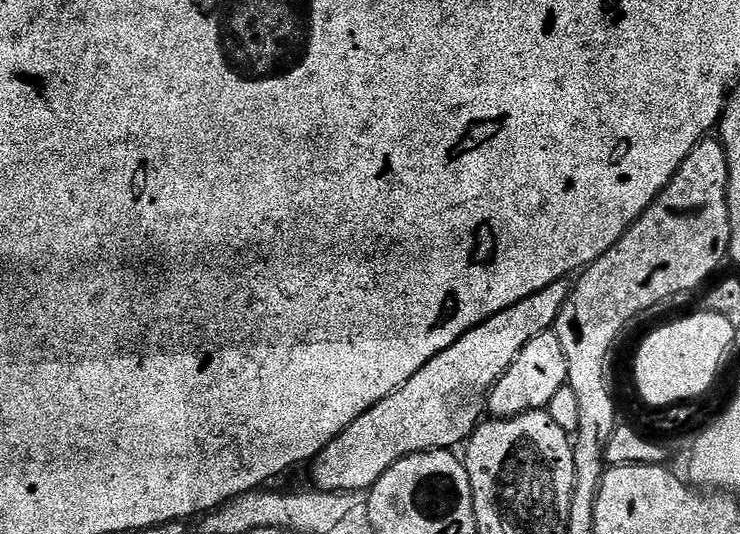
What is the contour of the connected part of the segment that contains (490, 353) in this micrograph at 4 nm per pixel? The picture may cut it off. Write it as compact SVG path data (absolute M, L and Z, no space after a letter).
M568 280L554 282L546 286L546 290L538 290L538 294L530 294L530 298L522 298L522 302L474 326L462 334L454 346L446 346L442 354L430 358L406 386L398 386L398 390L382 398L378 406L370 406L362 418L354 418L330 446L316 455L310 464L312 480L316 483L313 485L322 492L360 494L371 490L378 478L402 458L419 452L452 450L457 447L455 444L463 445L481 423L488 393L498 378L506 374L526 342L534 342L538 334L555 325L569 291Z

